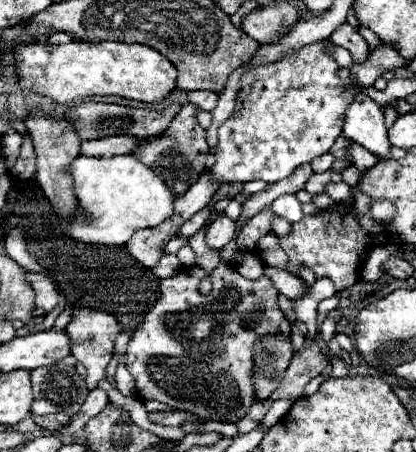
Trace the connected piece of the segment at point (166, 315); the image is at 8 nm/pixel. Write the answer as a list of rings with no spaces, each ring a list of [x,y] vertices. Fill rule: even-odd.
[[[223,263],[219,267],[215,267],[209,275],[201,269],[201,267],[183,267],[175,277],[169,277],[169,279],[163,279],[159,283],[159,297],[155,301],[155,305],[145,313],[143,317],[143,323],[137,325],[137,329],[133,331],[133,337],[127,345],[127,353],[123,355],[125,363],[127,363],[127,369],[129,373],[133,375],[135,379],[135,385],[137,385],[137,391],[141,393],[143,399],[155,399],[155,401],[161,401],[165,405],[169,405],[171,409],[183,409],[183,411],[189,411],[193,415],[199,415],[203,419],[215,419],[215,421],[239,421],[241,417],[245,417],[253,405],[253,381],[251,381],[251,367],[253,367],[253,343],[259,335],[265,335],[265,333],[275,333],[275,331],[283,331],[283,333],[289,333],[291,331],[291,323],[285,319],[283,311],[279,309],[277,305],[277,289],[273,287],[273,283],[267,279],[267,277],[261,277],[257,281],[247,281],[243,275],[239,275],[231,263]],[[209,277],[211,279],[211,293],[209,295],[201,295],[199,291],[199,285],[201,281]]]

